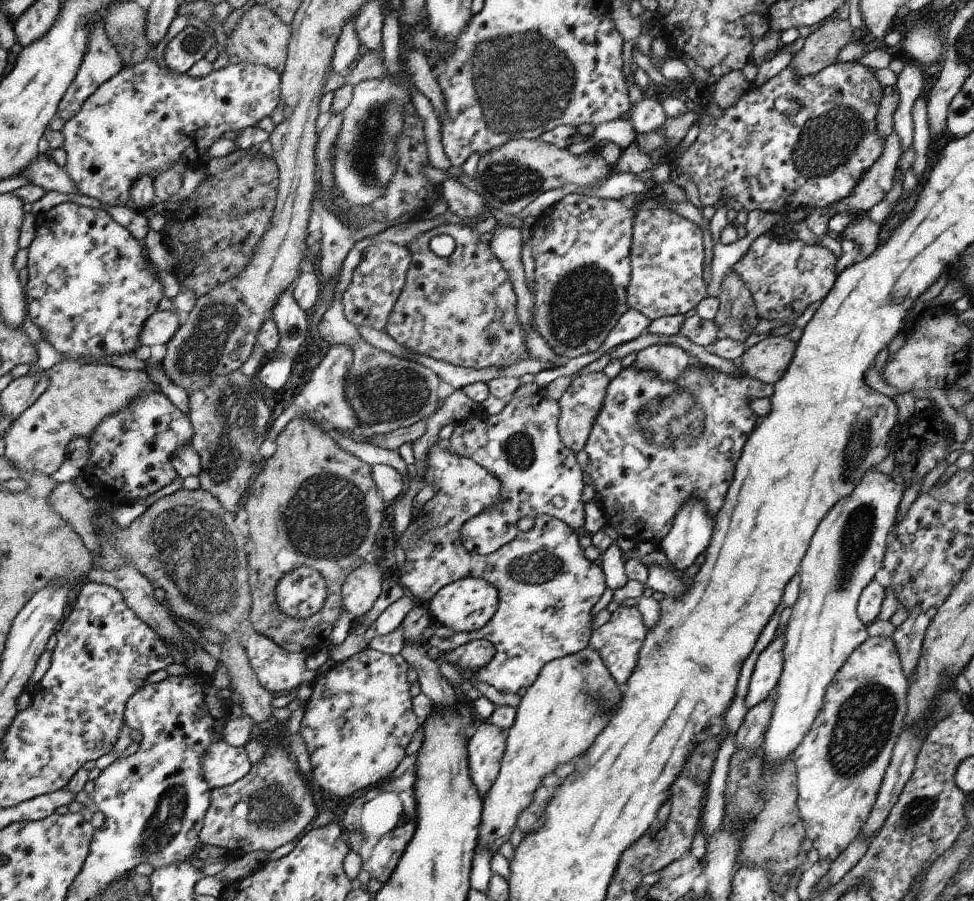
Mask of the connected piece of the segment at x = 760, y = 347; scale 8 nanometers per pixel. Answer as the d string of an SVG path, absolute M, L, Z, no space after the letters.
M766 335L758 344L746 349L740 362L747 376L773 385L788 370L796 347L797 342L786 335Z

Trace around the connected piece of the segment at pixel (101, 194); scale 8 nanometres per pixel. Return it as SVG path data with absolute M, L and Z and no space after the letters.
M150 57L140 64L123 68L108 82L100 85L82 105L80 112L66 121L61 130L65 138L64 169L76 184L76 190L80 190L80 195L96 198L102 208L125 206L138 178L155 178L176 162L195 167L206 166L209 161L208 148L220 136L228 134L230 130L239 133L250 126L254 128L254 124L258 124L262 116L268 116L276 104L280 104L280 72L269 66L249 62L230 63L221 70L211 70L205 76L197 76L166 70Z

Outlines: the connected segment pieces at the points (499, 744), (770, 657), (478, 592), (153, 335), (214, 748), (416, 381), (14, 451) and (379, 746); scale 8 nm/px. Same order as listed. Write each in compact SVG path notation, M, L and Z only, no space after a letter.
M484 721L469 739L468 768L480 798L486 798L490 786L498 776L501 760L506 750L509 730L502 730L496 724Z
M783 632L759 654L745 697L745 706L748 709L774 695L775 686L783 671L784 644Z
M468 577L438 590L426 607L430 611L433 623L446 626L454 632L474 632L484 628L492 620L498 603L498 590L490 582L482 578Z
M175 309L170 311L157 311L145 323L141 341L143 344L166 344L182 323L183 316Z
M222 739L214 742L202 762L202 776L211 790L233 785L245 777L252 768L248 751L234 747Z
M446 210L445 213L435 216L433 219L419 219L411 221L407 225L393 229L388 227L384 231L366 237L354 244L348 252L346 259L342 262L340 280L334 289L334 298L331 307L323 314L320 323L317 325L320 337L329 346L345 345L352 350L352 368L346 376L346 400L354 408L358 416L358 430L364 438L372 435L388 434L398 428L412 426L415 422L424 421L432 416L438 408L438 386L441 378L425 366L420 366L416 362L394 356L380 348L367 343L357 330L357 325L348 322L344 316L344 305L342 304L342 294L351 282L353 271L360 263L363 250L377 242L390 241L399 246L409 244L420 234L428 232L442 224L457 224L461 222L459 216Z
M62 361L42 370L40 375L48 376L48 390L28 410L14 419L3 439L5 457L14 464L16 470L38 472L46 476L54 474L62 466L66 446L74 438L90 438L104 418L130 406L142 392L156 389L156 384L150 380L150 375L145 370L123 370L101 363L79 365L76 362Z
M370 648L357 652L354 656L350 656L348 660L337 663L333 668L318 674L315 678L315 683L312 685L314 694L307 700L299 732L306 744L306 749L310 757L313 781L321 790L326 792L326 795L335 796L343 800L358 792L360 793L360 791L362 792L368 786L375 786L379 780L388 778L406 756L406 747L410 744L414 732L421 726L412 708L412 697L410 697L409 682L406 678L408 668L409 664L400 656L400 653L391 655Z

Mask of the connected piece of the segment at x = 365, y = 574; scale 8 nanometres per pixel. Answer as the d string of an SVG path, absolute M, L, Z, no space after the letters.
M368 561L346 578L342 598L348 614L354 619L364 616L382 592L383 573L378 568L376 562L370 564Z

